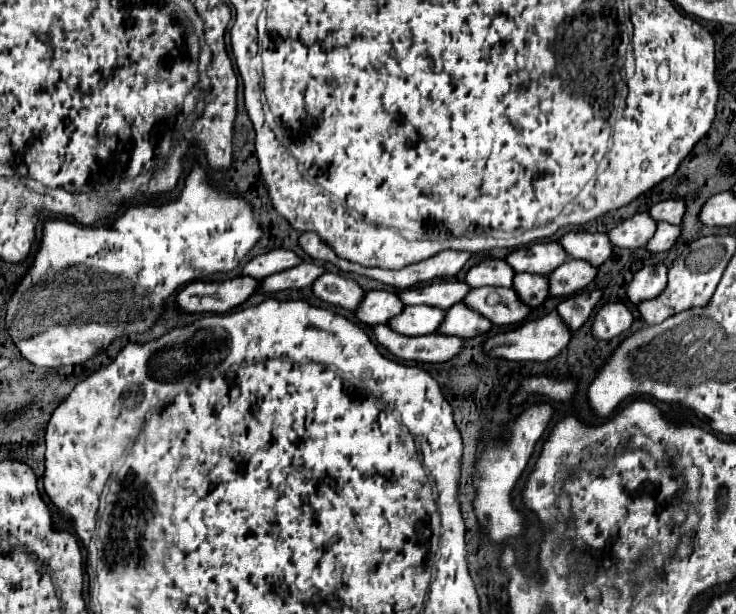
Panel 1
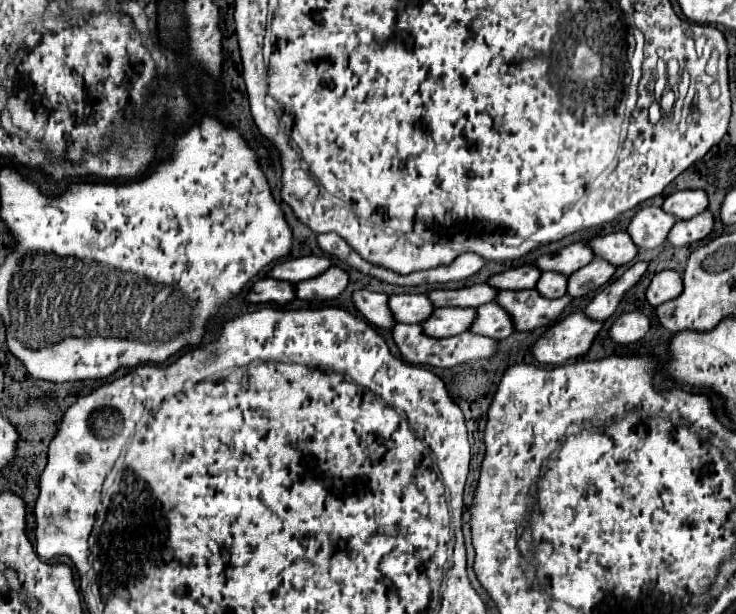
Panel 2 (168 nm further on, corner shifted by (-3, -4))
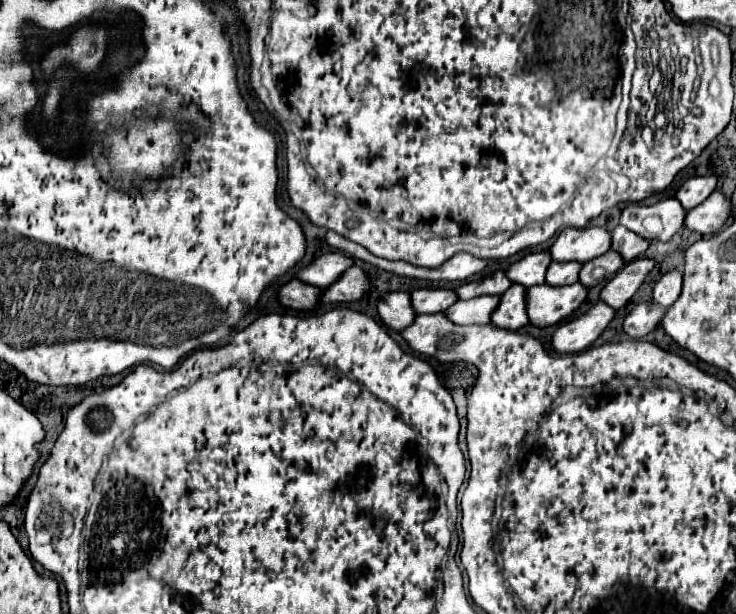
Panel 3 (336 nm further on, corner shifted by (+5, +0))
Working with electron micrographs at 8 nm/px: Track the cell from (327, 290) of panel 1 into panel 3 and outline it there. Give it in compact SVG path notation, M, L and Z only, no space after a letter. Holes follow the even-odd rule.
M391 292L391 294L387 294L383 300L379 300L377 310L379 310L381 320L397 332L411 326L417 318L417 312L413 310L409 292Z

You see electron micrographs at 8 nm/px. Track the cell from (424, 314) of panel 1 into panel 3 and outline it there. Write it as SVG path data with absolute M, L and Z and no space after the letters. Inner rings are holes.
M477 296L471 300L459 300L449 310L445 310L445 314L455 324L489 324L491 314L499 302L501 296Z

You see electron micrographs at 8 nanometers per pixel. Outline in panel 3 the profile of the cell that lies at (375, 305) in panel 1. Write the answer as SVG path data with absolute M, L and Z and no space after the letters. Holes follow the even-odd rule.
M433 288L433 290L413 290L411 302L417 314L435 314L443 312L457 302L457 294L447 288Z

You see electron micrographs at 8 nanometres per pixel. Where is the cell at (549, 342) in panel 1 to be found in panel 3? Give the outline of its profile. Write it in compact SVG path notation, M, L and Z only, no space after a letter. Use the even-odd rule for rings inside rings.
M597 302L579 318L563 322L553 334L551 344L557 352L563 352L563 354L587 350L609 326L613 316L615 316L615 310L611 306L607 306L605 302Z

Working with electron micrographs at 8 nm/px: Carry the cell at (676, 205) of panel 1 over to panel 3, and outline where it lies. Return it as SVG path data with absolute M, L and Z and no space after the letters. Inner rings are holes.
M695 176L695 178L689 178L679 188L677 198L685 206L685 210L691 210L701 202L705 202L715 188L717 188L717 176Z

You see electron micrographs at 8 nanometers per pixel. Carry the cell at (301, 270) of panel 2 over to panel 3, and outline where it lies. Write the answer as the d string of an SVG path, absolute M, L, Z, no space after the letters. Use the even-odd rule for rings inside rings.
M331 252L331 254L325 254L325 256L317 258L311 266L307 266L305 270L301 270L297 274L297 278L301 278L303 282L311 282L313 286L319 286L319 288L329 288L353 264L355 262L353 262L351 256L345 256L341 252Z

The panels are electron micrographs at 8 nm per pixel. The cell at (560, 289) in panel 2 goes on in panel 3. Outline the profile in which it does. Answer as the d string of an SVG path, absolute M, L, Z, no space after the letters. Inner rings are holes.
M553 262L547 270L547 284L551 286L565 286L565 284L575 284L579 280L579 270L581 262Z

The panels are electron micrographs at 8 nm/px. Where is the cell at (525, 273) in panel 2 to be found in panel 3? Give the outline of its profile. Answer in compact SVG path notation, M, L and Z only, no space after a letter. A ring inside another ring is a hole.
M547 250L533 252L533 254L527 254L525 258L521 258L519 262L515 262L507 270L507 276L511 282L523 284L527 288L537 286L537 284L545 284L545 272L551 262L553 262L553 258Z

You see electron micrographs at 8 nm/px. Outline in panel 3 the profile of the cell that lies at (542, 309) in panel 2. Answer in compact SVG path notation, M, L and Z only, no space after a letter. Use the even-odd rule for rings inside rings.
M581 282L569 286L533 286L527 290L527 314L531 324L545 328L569 318L587 298L589 288Z

